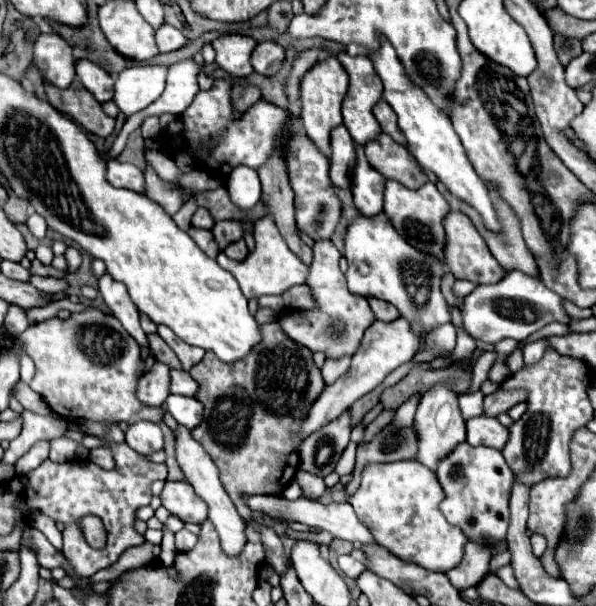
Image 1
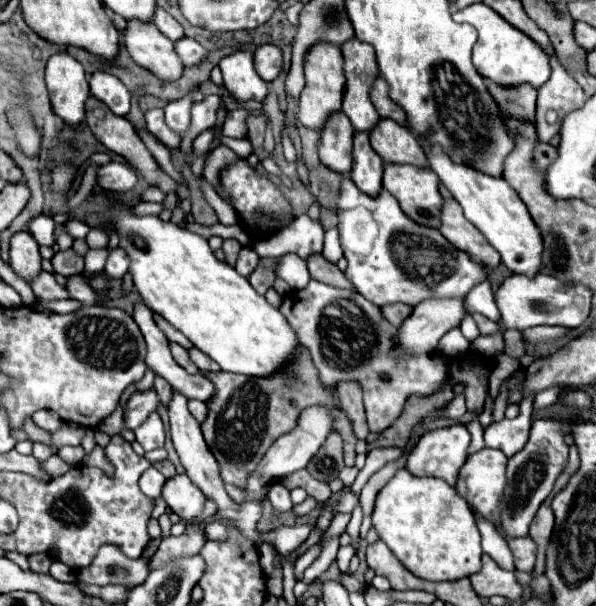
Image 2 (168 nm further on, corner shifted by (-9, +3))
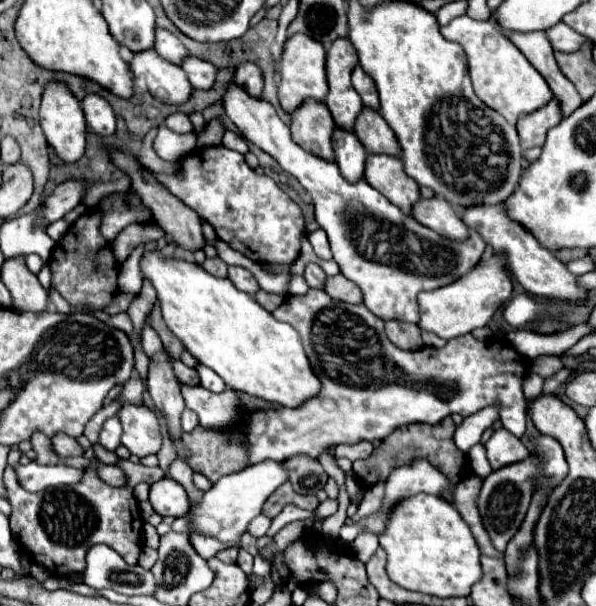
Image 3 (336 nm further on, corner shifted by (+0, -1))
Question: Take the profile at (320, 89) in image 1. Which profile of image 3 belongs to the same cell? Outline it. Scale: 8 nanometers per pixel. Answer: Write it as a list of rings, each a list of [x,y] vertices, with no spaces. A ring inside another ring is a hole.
[[[298,34],[294,38],[286,40],[282,60],[280,60],[280,88],[278,98],[282,108],[292,114],[298,110],[308,98],[312,100],[326,100],[328,96],[328,82],[326,82],[326,50],[318,40],[312,40],[310,36]]]

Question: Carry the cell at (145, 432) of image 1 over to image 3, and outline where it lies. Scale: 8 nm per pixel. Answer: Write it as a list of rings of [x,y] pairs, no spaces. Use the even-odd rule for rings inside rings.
[[[126,404],[120,408],[118,416],[124,426],[122,444],[130,450],[130,454],[144,458],[160,450],[162,436],[154,410],[150,410],[146,404],[142,406]]]

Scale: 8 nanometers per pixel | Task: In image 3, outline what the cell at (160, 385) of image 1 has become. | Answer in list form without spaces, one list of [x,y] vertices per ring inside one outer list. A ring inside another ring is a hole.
[[[112,416],[104,422],[102,432],[100,432],[100,444],[108,450],[116,450],[120,446],[120,436],[122,436],[122,424],[118,416]]]

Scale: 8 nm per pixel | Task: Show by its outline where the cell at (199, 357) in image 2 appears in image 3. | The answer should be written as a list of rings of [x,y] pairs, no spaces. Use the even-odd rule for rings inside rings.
[[[198,364],[198,366],[196,366],[196,372],[198,372],[200,384],[202,384],[204,388],[208,388],[208,390],[212,390],[212,392],[224,392],[224,390],[226,390],[224,380],[222,380],[214,370]]]

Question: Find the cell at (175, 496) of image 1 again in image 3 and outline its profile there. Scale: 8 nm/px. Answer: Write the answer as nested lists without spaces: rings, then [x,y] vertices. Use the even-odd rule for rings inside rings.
[[[168,476],[150,486],[150,504],[162,518],[180,518],[190,512],[190,500],[186,496],[186,490]]]

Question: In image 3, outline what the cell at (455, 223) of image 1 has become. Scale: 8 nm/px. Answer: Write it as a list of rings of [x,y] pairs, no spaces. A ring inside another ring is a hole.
[[[444,198],[420,200],[412,210],[412,218],[448,240],[468,240],[470,236],[468,226],[456,216],[454,206]]]

